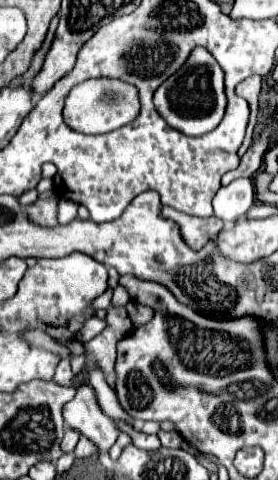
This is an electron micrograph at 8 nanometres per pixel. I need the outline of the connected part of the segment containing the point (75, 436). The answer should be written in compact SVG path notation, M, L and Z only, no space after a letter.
M67 427L67 429L65 429L65 437L63 437L63 443L61 443L63 451L71 453L71 451L75 449L75 445L77 445L79 437L81 437L81 433L79 433L79 431L73 431L71 427Z

